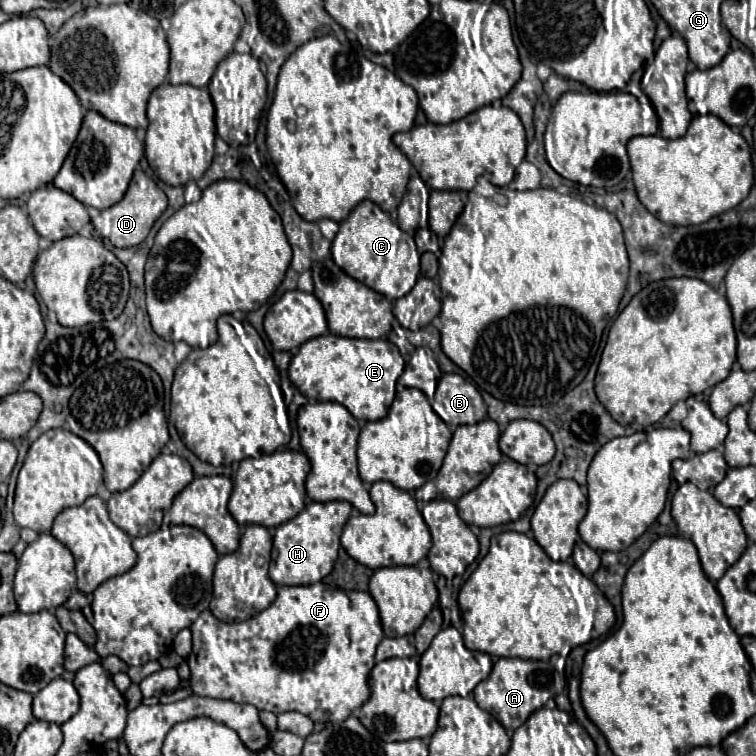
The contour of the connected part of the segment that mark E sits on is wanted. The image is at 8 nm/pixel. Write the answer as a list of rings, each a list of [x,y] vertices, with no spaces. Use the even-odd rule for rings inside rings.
[[[322,334],[300,346],[298,354],[290,362],[288,376],[292,384],[312,402],[322,402],[322,400],[338,402],[346,406],[356,420],[380,420],[386,416],[386,410],[390,408],[390,402],[394,400],[394,386],[402,370],[404,370],[404,358],[398,352],[396,344],[388,340],[382,340],[382,338],[358,340],[358,338],[344,338],[336,334]]]

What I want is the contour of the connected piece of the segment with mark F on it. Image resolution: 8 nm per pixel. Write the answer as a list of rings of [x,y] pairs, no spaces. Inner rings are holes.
[[[322,582],[282,586],[268,608],[242,622],[222,622],[210,610],[204,610],[190,630],[194,646],[186,662],[192,670],[190,688],[194,694],[252,704],[274,714],[296,710],[314,722],[344,722],[370,698],[368,676],[374,668],[376,646],[384,638],[378,606],[368,592],[344,592]]]

